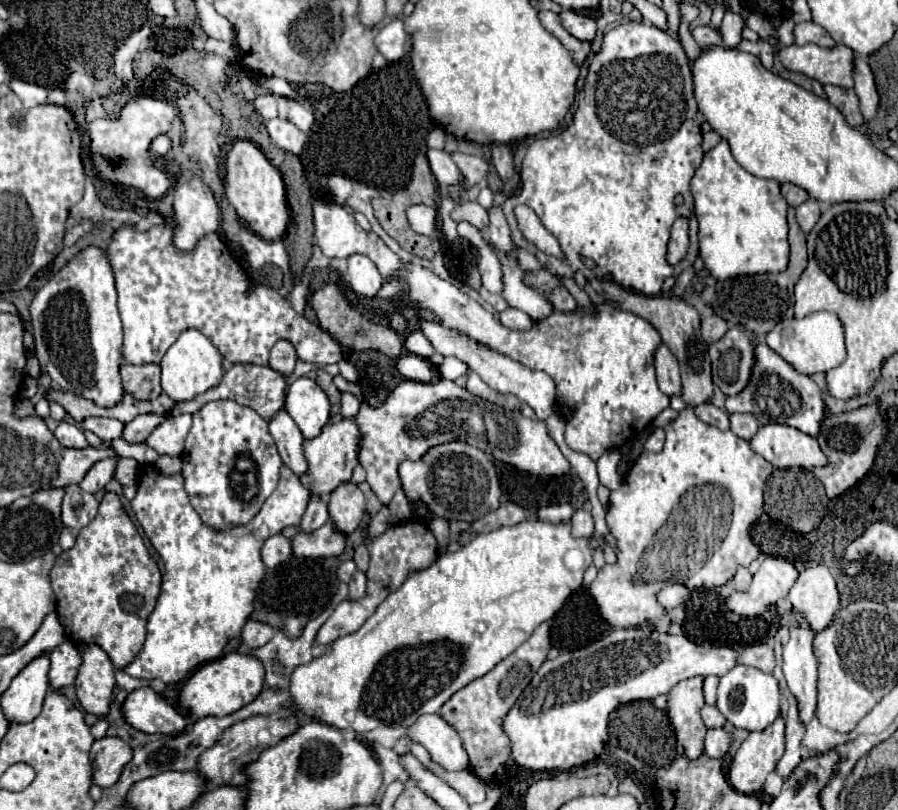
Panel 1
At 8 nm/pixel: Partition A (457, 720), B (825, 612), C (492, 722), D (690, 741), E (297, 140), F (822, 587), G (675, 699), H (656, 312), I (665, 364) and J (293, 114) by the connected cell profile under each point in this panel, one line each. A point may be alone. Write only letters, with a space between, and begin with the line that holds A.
A C
B F
D G
E
H
I
J

